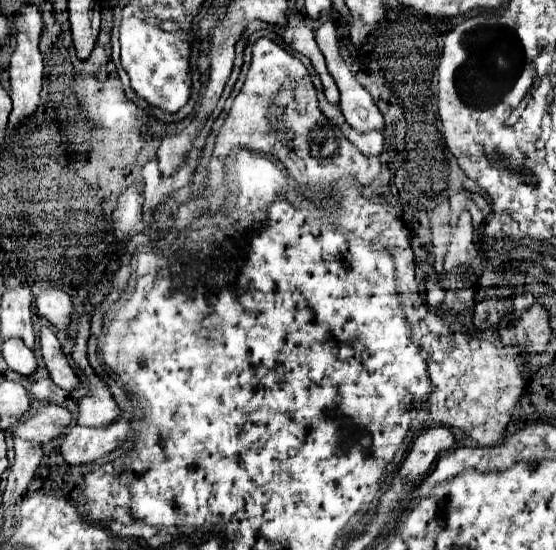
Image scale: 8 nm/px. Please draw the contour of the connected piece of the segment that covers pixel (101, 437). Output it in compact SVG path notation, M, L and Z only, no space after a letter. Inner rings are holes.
M129 414L129 418L127 418L127 416L121 416L115 424L103 426L103 428L85 428L85 426L79 426L79 424L77 424L77 426L69 426L67 432L65 432L63 444L61 444L61 454L63 454L63 458L65 458L69 464L87 464L87 462L95 462L95 460L103 458L105 454L117 450L117 448L127 440L129 420L131 420L131 414Z

